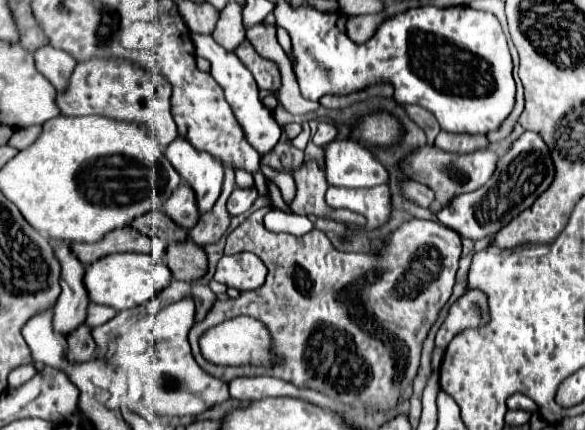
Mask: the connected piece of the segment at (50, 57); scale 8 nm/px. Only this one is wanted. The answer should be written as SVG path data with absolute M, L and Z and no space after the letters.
M45 44L41 48L37 48L37 52L33 54L35 58L35 66L37 70L57 88L57 90L63 90L65 88L65 80L69 78L73 66L77 64L75 58L61 50L61 48L55 48L51 44Z

